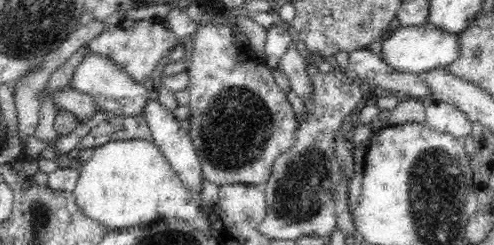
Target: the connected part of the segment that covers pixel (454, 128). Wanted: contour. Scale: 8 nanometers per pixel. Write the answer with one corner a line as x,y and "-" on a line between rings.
440,101
426,102
423,123
438,133
446,133
456,139
468,137
474,124
463,111

